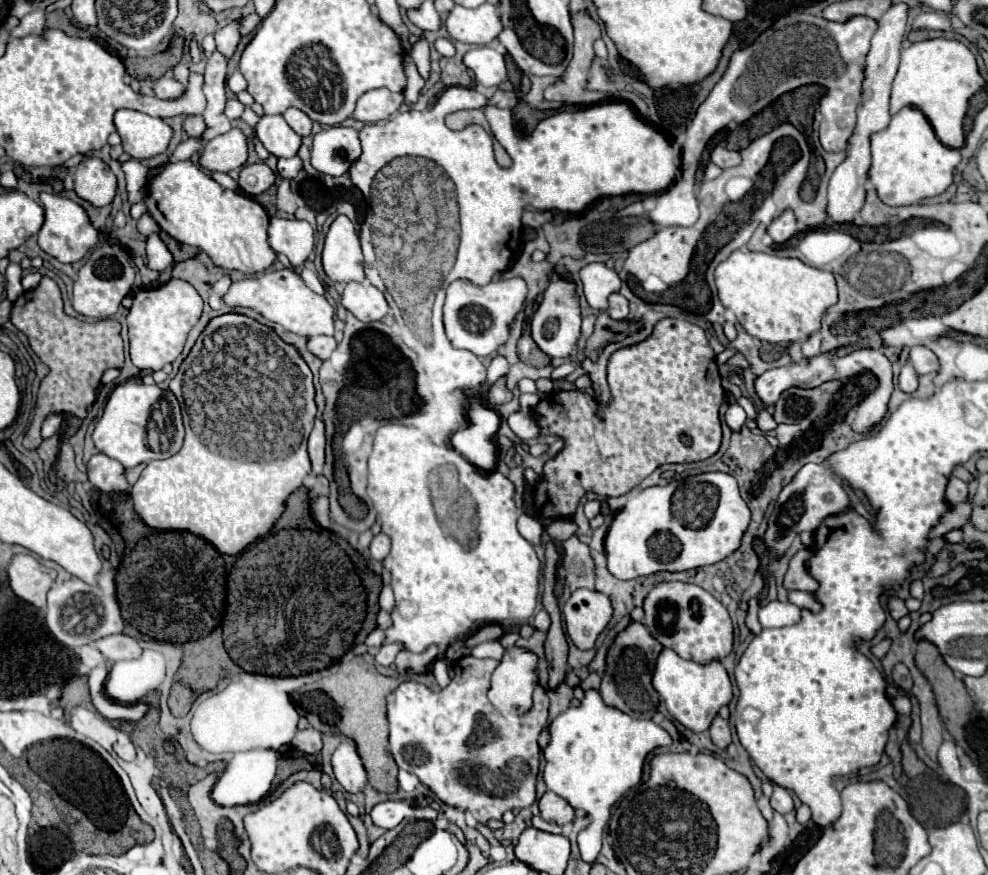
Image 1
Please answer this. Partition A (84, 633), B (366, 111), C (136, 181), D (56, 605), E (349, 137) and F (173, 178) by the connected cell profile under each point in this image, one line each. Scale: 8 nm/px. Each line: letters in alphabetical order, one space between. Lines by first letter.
A D
B
C
E
F

